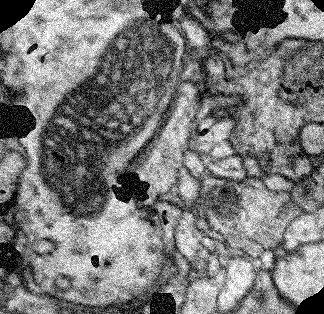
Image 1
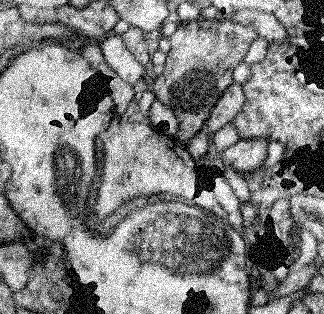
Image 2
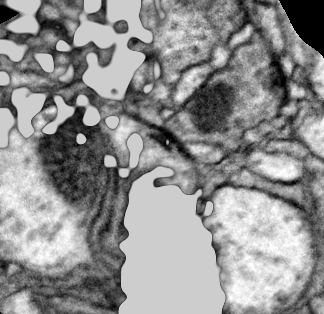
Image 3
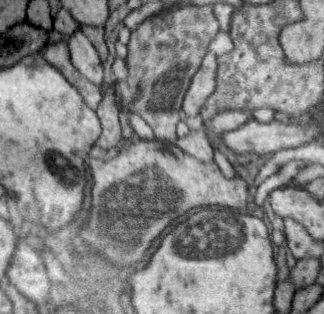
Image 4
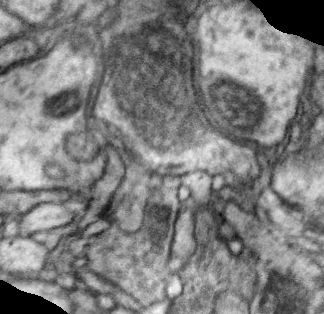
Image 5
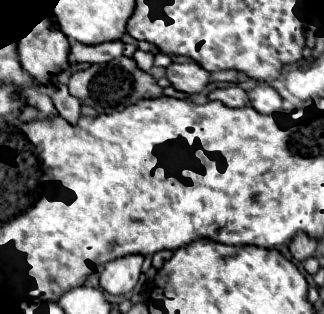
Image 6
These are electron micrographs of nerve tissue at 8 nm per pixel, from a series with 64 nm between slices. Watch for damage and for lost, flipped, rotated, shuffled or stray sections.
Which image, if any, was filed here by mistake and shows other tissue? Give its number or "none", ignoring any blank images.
6

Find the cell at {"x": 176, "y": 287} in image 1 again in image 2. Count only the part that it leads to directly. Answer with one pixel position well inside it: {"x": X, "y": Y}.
{"x": 5, "y": 28}

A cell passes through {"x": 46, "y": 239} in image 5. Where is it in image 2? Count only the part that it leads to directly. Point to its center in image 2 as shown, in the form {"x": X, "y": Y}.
{"x": 132, "y": 37}

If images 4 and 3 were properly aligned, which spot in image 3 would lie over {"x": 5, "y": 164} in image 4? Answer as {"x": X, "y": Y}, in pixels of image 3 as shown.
{"x": 236, "y": 298}

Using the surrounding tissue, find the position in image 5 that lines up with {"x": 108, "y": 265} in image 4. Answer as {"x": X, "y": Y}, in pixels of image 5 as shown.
{"x": 158, "y": 25}

